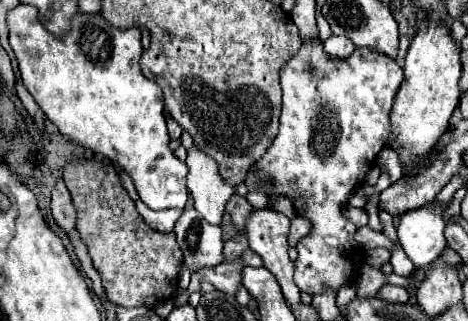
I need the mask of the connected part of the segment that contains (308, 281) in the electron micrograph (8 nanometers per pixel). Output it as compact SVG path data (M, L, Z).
M319 39L315 43L303 43L297 55L289 59L287 67L281 71L283 111L279 133L267 153L255 161L253 171L269 197L273 197L275 191L275 195L291 199L297 215L311 221L309 235L297 243L299 257L295 261L295 285L303 293L337 293L343 285L353 283L357 277L363 249L355 241L357 227L343 217L343 209L347 207L353 189L361 185L367 171L375 165L379 151L391 137L389 113L401 81L403 69L397 61L389 61L389 57L377 53L375 49L357 49L345 61L333 61L333 57L325 57Z

